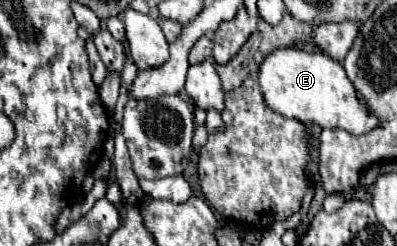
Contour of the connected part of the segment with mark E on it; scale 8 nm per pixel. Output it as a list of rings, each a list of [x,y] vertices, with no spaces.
[[[274,49],[258,65],[258,83],[264,101],[276,113],[302,123],[316,123],[320,127],[338,127],[352,135],[364,135],[378,125],[376,117],[370,117],[364,101],[358,99],[344,67],[332,61],[324,53],[310,53],[302,49]]]

